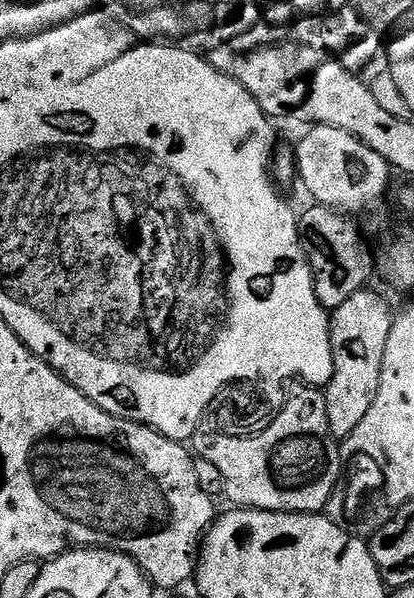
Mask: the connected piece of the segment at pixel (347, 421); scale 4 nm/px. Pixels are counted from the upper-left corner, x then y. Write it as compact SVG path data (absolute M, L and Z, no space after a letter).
M373 289L358 290L340 308L336 308L330 314L330 339L332 340L332 380L325 386L326 407L328 408L328 424L335 439L346 438L352 432L356 432L356 424L364 420L368 408L372 408L372 400L376 400L376 392L380 388L380 368L384 364L386 345L390 329L394 323L390 306L378 294L373 294Z

